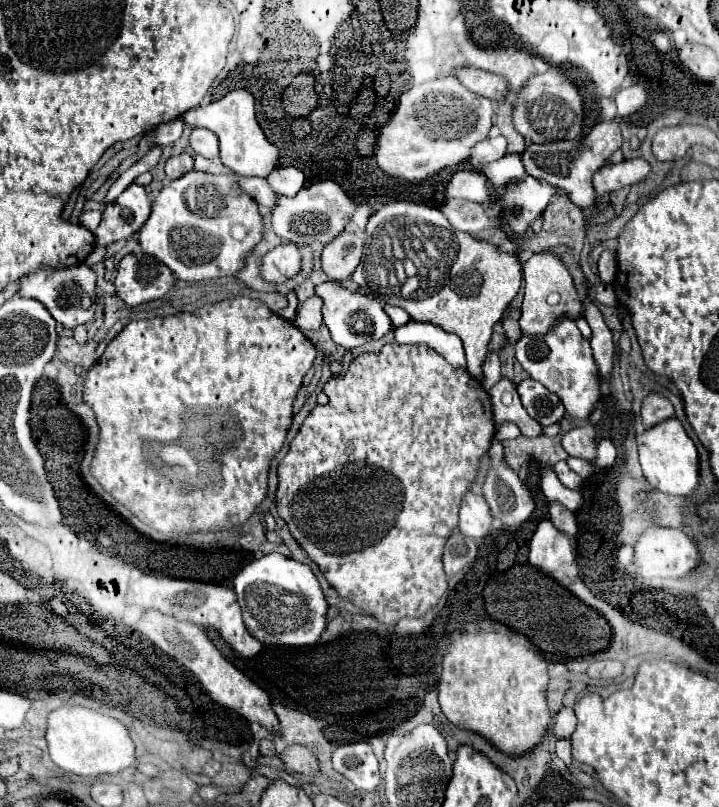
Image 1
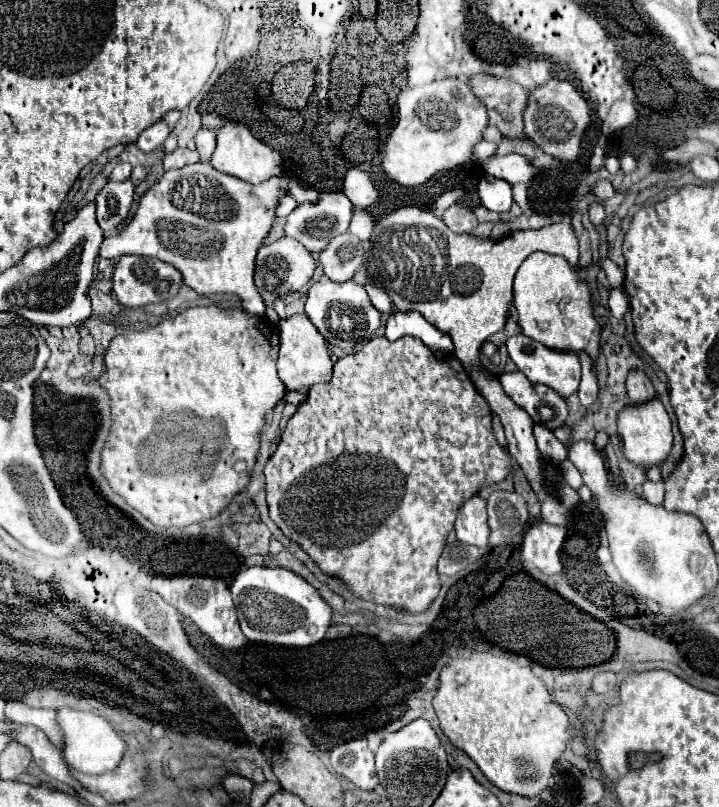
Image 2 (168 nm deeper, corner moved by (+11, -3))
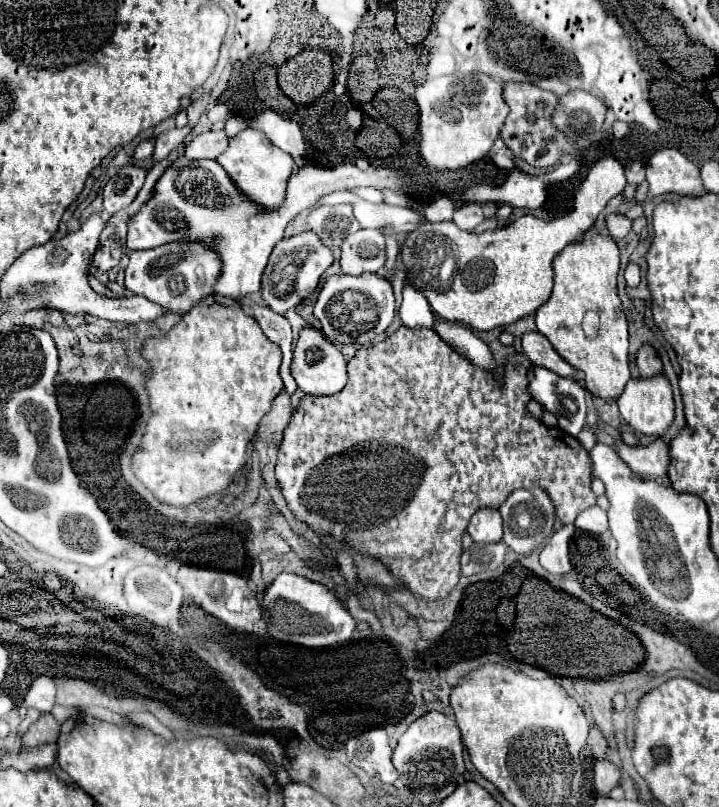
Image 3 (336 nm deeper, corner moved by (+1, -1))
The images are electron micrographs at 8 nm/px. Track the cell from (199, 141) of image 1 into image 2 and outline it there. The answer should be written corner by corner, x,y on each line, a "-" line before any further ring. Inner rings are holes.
201,128
193,136
193,140
195,140
195,150
197,150
201,162
207,162
215,150
215,132
209,128

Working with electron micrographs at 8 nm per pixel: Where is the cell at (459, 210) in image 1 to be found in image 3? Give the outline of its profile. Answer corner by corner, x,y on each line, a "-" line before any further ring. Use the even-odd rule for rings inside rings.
467,204
455,210
453,214
453,222
461,228
461,230
473,230
477,224
481,224
485,220
481,206
477,204

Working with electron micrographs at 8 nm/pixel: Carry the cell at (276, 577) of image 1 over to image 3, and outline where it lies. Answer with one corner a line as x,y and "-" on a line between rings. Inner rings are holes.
287,572
279,574
275,582
265,590
263,614
267,620
269,636
281,642
289,642
313,650
347,646
353,640
353,632
357,626
355,618
349,614
343,602
335,594
331,594
323,584
309,582
303,576
287,574

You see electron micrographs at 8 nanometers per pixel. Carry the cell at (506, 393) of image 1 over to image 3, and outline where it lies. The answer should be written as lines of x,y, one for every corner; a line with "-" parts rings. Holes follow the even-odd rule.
605,156
591,166
579,186
575,208
559,220
521,216
503,228
481,234
461,232
457,226
447,226
447,222
423,222
407,238
413,250
413,274
409,280
429,300
433,312
449,322
459,322
473,330
493,330
513,324
547,302
557,252
573,240
579,240
595,224
605,204
621,194
625,186
623,166
611,156

